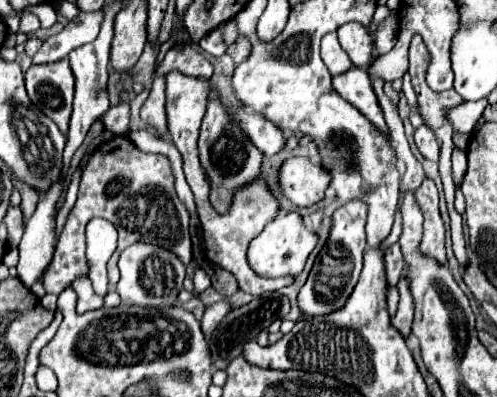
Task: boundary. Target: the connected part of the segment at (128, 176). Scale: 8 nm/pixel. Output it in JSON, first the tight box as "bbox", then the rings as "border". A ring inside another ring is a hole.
{"bbox":[44,136,192,294],"border":[[[114,136],[92,152],[88,166],[82,172],[80,194],[74,210],[68,216],[68,222],[62,230],[58,250],[54,262],[50,264],[50,272],[44,276],[46,292],[60,294],[66,286],[72,284],[74,278],[88,274],[86,256],[84,256],[84,228],[86,222],[94,216],[110,220],[118,230],[118,248],[107,263],[110,286],[114,288],[120,280],[118,272],[118,256],[124,248],[146,242],[160,244],[160,248],[168,248],[188,266],[192,260],[192,244],[188,232],[188,210],[178,200],[174,192],[174,176],[170,170],[170,162],[162,154],[148,154],[138,150],[126,136]]]}

